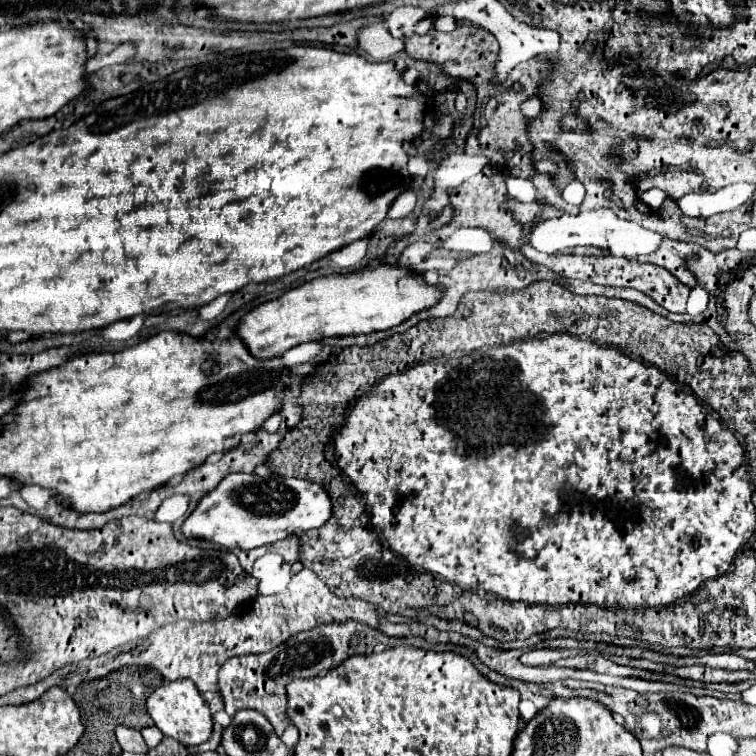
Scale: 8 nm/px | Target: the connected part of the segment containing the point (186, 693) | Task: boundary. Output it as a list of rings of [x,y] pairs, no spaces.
[[[178,679],[158,687],[146,701],[148,713],[154,725],[166,735],[182,745],[200,745],[210,739],[212,735],[212,713],[208,703],[204,701],[202,693],[196,689],[192,679]]]

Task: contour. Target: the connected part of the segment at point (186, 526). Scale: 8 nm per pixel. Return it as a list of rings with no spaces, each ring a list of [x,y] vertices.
[[[230,473],[198,501],[196,509],[182,523],[182,535],[208,539],[228,549],[254,549],[286,539],[286,535],[320,529],[330,515],[332,503],[328,493],[312,481],[280,475],[264,479],[248,473]]]

